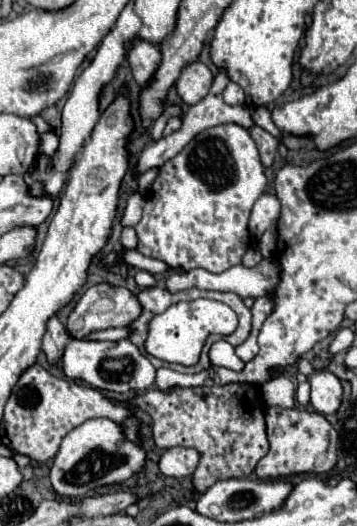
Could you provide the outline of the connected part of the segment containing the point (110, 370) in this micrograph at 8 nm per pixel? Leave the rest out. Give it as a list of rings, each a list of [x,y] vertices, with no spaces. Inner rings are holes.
[[[71,339],[61,361],[63,361],[65,377],[85,381],[87,385],[91,385],[95,389],[127,393],[133,389],[135,391],[149,389],[155,383],[155,367],[149,363],[149,359],[145,359],[139,353],[139,349],[129,339],[121,339],[117,343]]]

